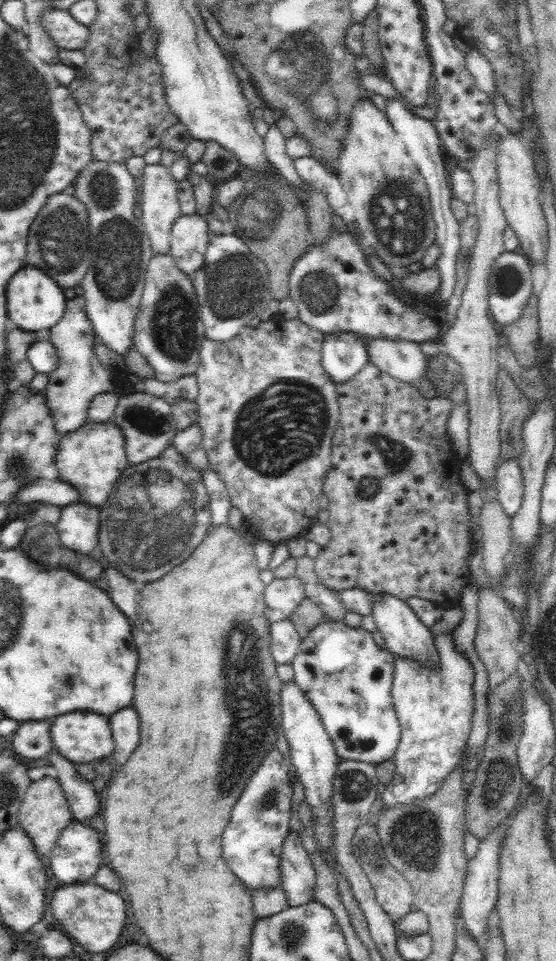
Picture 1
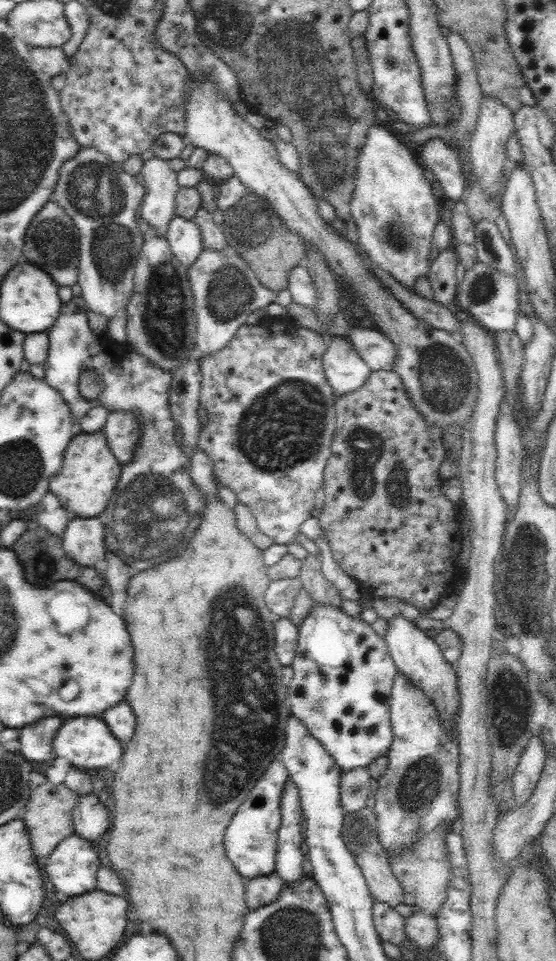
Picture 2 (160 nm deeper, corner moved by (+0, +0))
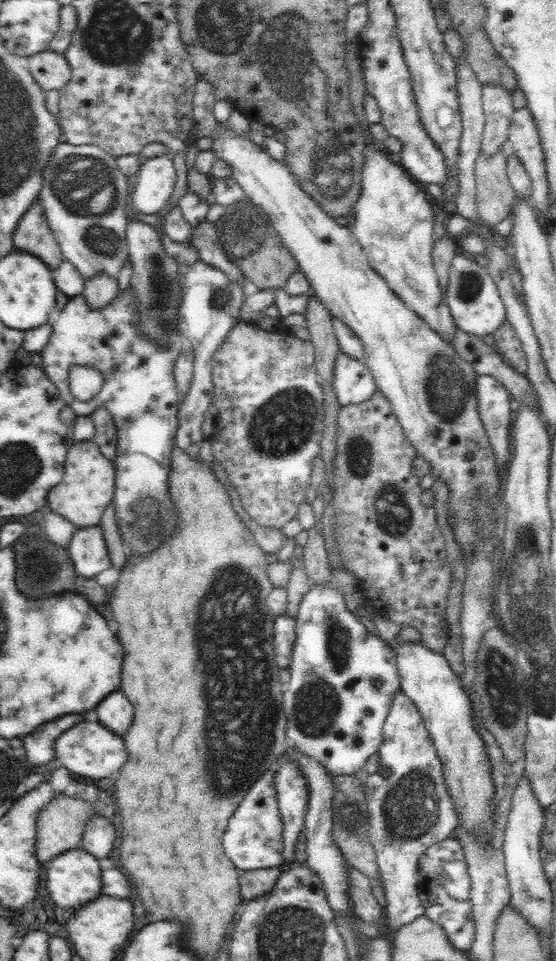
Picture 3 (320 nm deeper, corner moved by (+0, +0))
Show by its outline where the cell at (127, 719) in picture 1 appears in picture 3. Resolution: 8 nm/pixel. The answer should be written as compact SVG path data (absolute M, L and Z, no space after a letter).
M112 692L112 696L106 696L98 704L96 712L100 722L118 736L126 734L126 730L132 724L132 704L126 700L122 692Z

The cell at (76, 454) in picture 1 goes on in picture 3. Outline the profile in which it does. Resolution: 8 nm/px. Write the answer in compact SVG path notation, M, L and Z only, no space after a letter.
M94 438L80 440L68 449L62 480L48 491L47 502L53 512L68 519L79 528L101 522L107 506L113 502L115 463L104 456Z

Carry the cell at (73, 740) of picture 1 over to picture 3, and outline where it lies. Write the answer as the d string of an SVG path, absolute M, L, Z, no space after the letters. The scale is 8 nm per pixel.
M80 722L68 732L64 732L56 740L55 752L55 759L60 760L57 763L64 765L70 772L76 772L74 774L76 777L96 778L96 780L108 778L112 772L120 770L128 760L122 738L112 734L98 722Z

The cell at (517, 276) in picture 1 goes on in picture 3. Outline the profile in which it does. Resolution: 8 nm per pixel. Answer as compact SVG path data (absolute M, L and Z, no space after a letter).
M458 251L452 259L448 285L445 290L445 304L453 316L455 325L468 334L490 339L495 330L507 318L499 290L485 266L478 263L469 254Z

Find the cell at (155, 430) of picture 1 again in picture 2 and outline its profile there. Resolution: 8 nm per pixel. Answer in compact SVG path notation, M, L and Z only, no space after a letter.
M131 410L110 411L103 431L108 446L120 464L128 464L133 459L133 452L141 435L141 424L137 416Z

